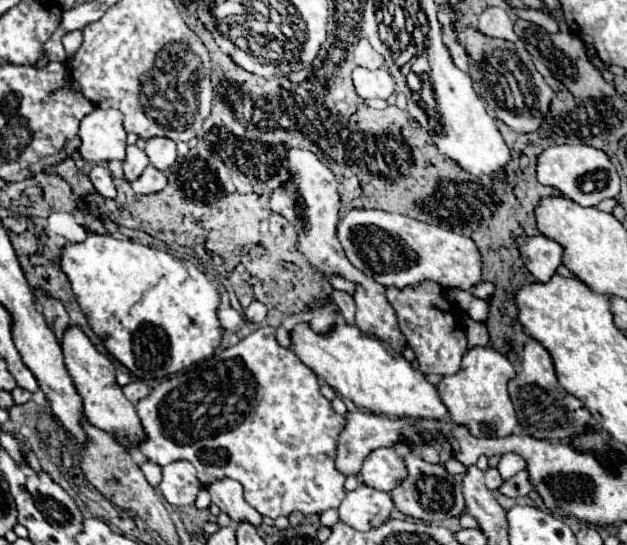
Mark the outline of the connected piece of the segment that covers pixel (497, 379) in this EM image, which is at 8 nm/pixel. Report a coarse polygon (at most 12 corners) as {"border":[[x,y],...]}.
{"border":[[474,347],[436,389],[456,425],[506,437],[516,411],[516,371]]}

